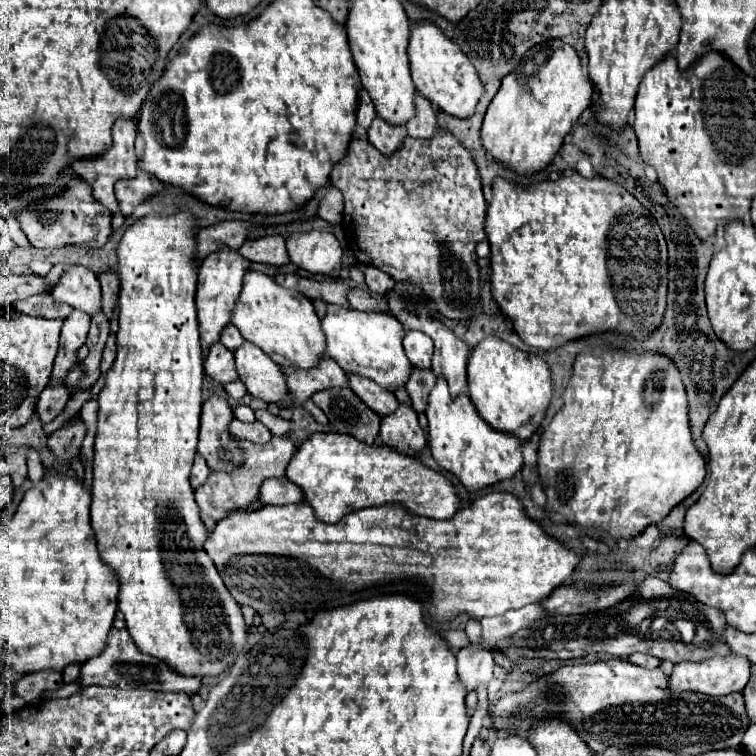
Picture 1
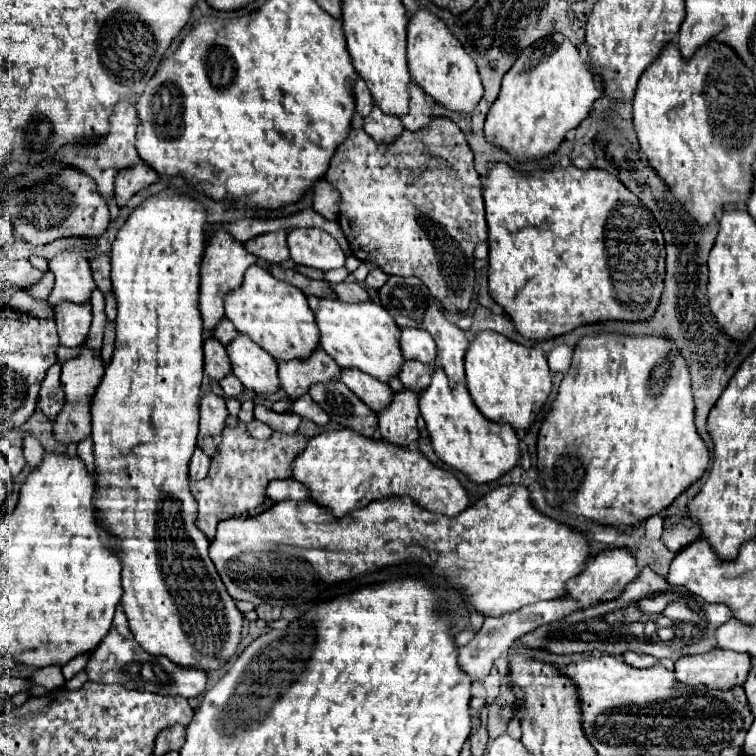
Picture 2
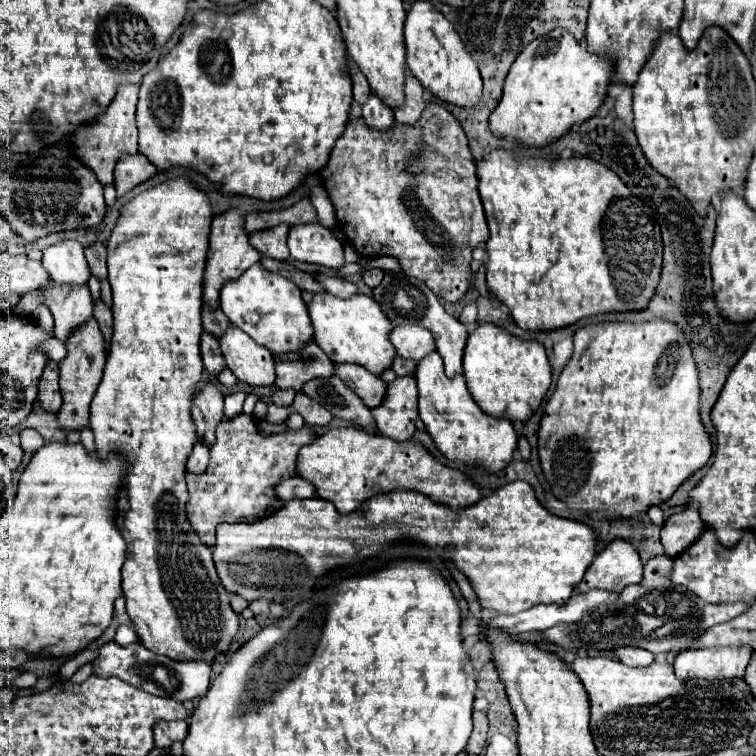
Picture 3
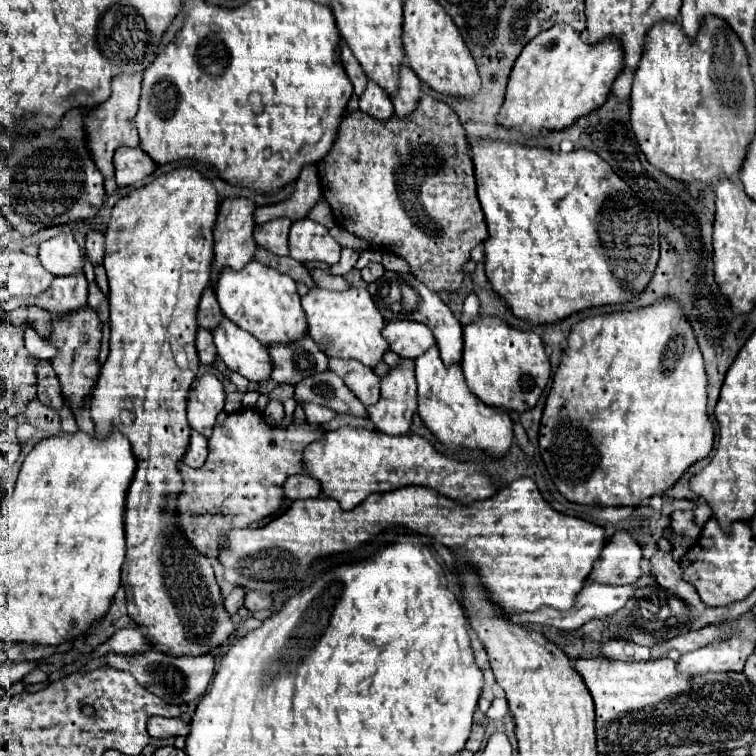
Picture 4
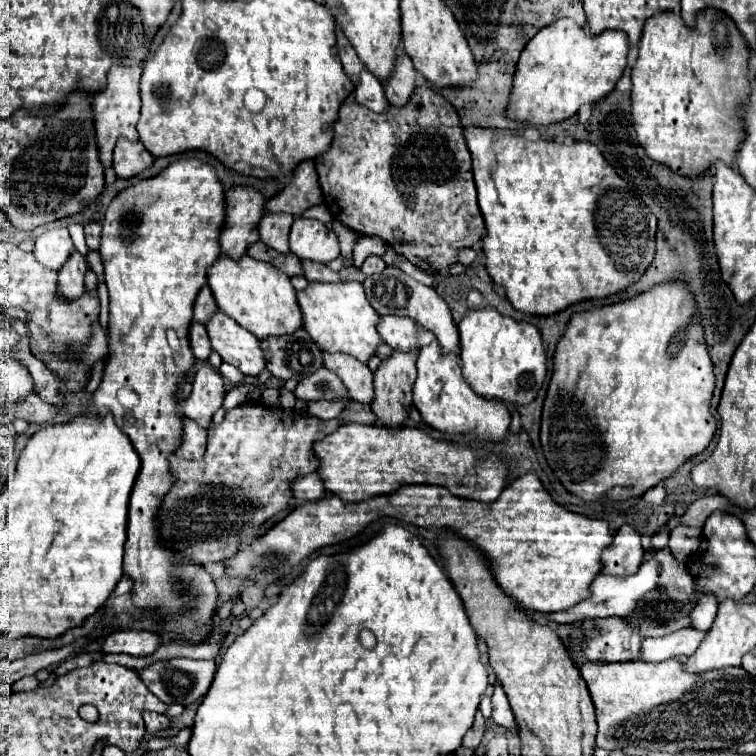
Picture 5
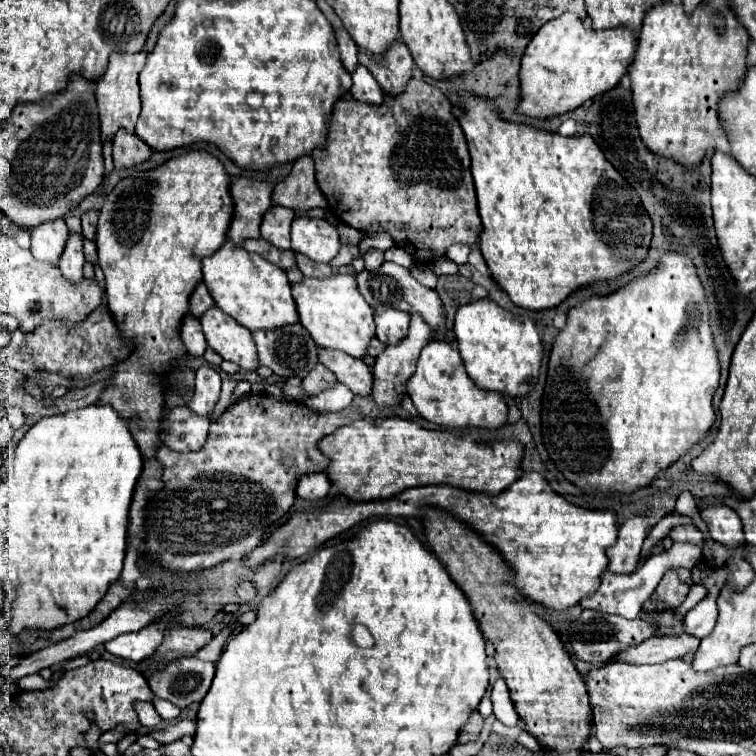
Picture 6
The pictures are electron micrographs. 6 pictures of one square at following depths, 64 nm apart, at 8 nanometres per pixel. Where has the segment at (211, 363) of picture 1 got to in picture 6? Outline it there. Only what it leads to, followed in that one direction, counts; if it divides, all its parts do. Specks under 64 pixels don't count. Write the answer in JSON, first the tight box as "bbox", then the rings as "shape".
{"bbox":[180,314,208,356],"shape":[[[190,314],[184,316],[184,320],[182,320],[180,338],[182,338],[186,350],[188,350],[192,356],[202,356],[204,350],[206,350],[206,346],[208,346],[208,344],[206,344],[206,338],[204,338],[204,334],[202,334],[202,330],[200,330],[198,318],[194,318],[194,316],[190,316]]]}

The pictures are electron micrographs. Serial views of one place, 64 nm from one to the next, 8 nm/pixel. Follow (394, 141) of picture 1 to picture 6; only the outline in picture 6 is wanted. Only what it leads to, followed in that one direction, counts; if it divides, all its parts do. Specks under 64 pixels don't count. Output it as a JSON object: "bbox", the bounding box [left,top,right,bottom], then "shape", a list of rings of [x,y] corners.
{"bbox":[352,66,384,104],"shape":[[[358,66],[354,72],[352,72],[352,96],[354,98],[360,98],[362,102],[370,102],[370,104],[380,104],[382,98],[384,98],[384,92],[382,88],[378,86],[378,82],[372,78],[370,70],[366,66]]]}

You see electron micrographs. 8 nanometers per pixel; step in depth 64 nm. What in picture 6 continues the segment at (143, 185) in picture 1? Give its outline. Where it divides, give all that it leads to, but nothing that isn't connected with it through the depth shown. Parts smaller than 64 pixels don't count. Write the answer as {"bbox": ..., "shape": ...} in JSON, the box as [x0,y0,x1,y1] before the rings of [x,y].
{"bbox":[114,130,152,168],"shape":[[[118,130],[114,136],[114,166],[116,168],[128,168],[132,164],[148,160],[152,154],[152,148],[140,140],[136,134],[130,134],[126,130]]]}

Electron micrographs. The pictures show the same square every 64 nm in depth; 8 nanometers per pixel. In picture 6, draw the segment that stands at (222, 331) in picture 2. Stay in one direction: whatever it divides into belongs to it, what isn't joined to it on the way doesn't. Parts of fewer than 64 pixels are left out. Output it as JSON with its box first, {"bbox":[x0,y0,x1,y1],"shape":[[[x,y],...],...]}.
{"bbox":[190,282,214,318],"shape":[[[198,282],[198,286],[190,294],[190,314],[196,314],[196,318],[200,318],[204,314],[204,310],[208,310],[208,306],[212,306],[212,304],[214,304],[214,300],[208,294],[204,282]]]}

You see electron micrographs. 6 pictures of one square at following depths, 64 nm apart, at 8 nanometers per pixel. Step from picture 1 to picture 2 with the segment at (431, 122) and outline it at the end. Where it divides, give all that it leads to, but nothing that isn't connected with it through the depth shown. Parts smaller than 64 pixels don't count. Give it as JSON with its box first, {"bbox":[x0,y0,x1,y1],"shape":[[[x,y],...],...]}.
{"bbox":[398,82,432,130],"shape":[[[410,82],[410,110],[408,114],[402,114],[398,118],[408,130],[418,130],[420,126],[428,124],[428,118],[432,118],[432,110],[426,102],[426,94],[418,84]]]}

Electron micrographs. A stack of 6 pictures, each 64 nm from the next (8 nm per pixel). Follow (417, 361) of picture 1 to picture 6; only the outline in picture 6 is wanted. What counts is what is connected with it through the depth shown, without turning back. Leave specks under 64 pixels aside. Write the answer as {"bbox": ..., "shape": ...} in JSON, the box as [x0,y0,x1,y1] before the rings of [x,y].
{"bbox":[374,310,410,344],"shape":[[[378,310],[374,312],[376,322],[376,338],[384,344],[398,342],[408,332],[410,314],[404,310]]]}

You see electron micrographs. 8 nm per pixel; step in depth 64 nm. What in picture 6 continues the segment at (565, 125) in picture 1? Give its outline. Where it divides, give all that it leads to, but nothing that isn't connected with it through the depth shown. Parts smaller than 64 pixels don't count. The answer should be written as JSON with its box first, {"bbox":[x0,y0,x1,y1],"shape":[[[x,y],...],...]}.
{"bbox":[518,12,636,118],"shape":[[[564,12],[552,22],[546,22],[526,46],[520,68],[522,100],[518,112],[534,118],[570,112],[596,94],[616,86],[634,60],[634,54],[636,36],[632,30],[624,26],[614,30],[586,28],[576,14]]]}

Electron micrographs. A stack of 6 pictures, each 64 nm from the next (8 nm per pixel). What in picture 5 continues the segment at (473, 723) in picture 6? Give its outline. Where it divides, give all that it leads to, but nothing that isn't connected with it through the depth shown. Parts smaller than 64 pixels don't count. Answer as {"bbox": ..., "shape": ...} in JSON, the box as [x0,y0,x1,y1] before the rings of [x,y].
{"bbox":[464,716,486,748],"shape":[[[478,716],[476,724],[466,732],[466,736],[464,736],[464,746],[466,748],[478,748],[480,740],[482,740],[482,734],[484,734],[484,722],[486,722],[486,718],[482,716],[482,722],[480,722],[480,716]]]}

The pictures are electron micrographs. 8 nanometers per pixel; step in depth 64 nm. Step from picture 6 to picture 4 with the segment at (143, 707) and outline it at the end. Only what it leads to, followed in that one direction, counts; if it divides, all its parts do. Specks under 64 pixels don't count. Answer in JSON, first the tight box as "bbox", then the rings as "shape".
{"bbox":[148,716,188,738],"shape":[[[150,716],[148,718],[148,734],[154,738],[166,736],[186,736],[188,728],[180,718],[164,718],[164,716]]]}

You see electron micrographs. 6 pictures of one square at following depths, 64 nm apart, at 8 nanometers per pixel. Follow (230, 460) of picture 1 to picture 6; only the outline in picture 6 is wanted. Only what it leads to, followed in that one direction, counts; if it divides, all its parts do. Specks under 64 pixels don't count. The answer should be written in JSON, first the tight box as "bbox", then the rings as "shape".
{"bbox":[190,366,220,416],"shape":[[[202,366],[196,372],[196,390],[194,390],[194,398],[190,402],[190,408],[200,414],[200,416],[208,416],[214,408],[214,404],[218,402],[220,396],[220,372],[212,366]]]}

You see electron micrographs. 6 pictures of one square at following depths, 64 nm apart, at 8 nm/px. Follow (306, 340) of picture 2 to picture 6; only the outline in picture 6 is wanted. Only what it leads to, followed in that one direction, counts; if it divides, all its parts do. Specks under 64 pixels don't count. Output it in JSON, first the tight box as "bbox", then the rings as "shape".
{"bbox":[202,240,298,330],"shape":[[[226,240],[212,256],[202,258],[202,280],[214,298],[214,304],[248,330],[272,330],[298,322],[286,274],[278,266],[260,258],[260,254],[252,254],[230,240]]]}

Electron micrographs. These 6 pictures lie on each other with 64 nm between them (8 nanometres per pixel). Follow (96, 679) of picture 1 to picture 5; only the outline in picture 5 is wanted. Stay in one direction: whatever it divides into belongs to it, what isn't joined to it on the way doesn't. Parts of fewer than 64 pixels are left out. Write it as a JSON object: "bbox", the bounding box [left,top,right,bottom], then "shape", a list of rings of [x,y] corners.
{"bbox":[138,658,216,706],"shape":[[[170,658],[170,660],[162,660],[156,662],[152,666],[148,666],[146,670],[138,672],[142,682],[148,686],[148,690],[160,698],[164,704],[180,704],[180,706],[188,706],[196,700],[200,700],[212,680],[214,680],[214,672],[216,672],[216,664],[214,660],[192,660],[192,658]]]}

